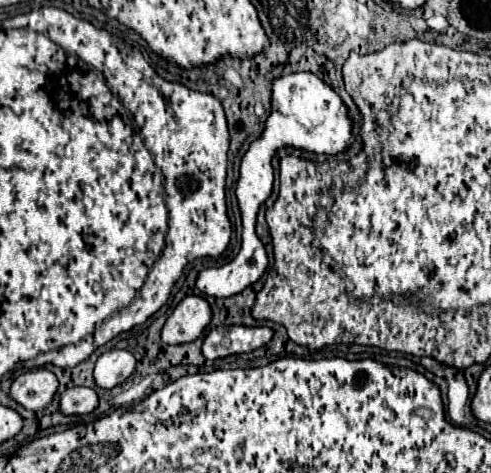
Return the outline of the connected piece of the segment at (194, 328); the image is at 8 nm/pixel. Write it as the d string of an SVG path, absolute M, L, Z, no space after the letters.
M195 295L185 297L183 301L179 301L179 305L173 309L169 319L165 321L161 329L161 339L167 345L189 343L203 333L209 321L211 321L209 303Z

